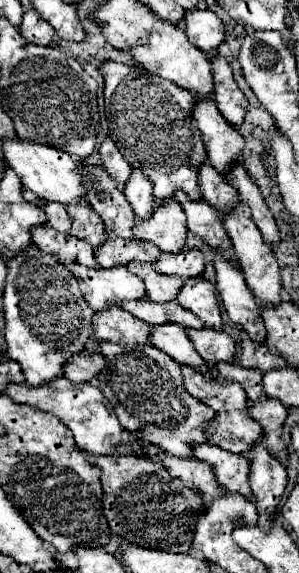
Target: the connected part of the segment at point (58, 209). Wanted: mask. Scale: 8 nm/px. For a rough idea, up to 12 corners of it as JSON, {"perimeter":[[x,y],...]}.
{"perimeter":[[23,188],[23,198],[47,214],[47,226],[69,232],[71,218],[63,204],[41,200]]}

